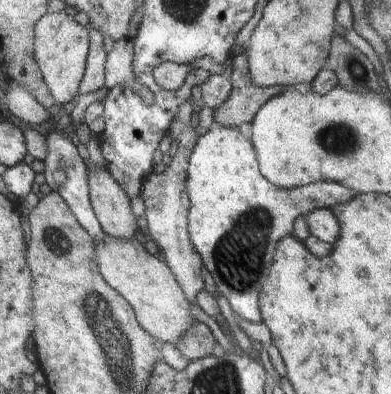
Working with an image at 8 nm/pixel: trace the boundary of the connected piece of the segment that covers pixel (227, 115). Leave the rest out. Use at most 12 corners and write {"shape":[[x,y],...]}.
{"shape":[[246,54],[233,57],[231,95],[215,109],[220,126],[251,123],[285,86],[255,83]]}

